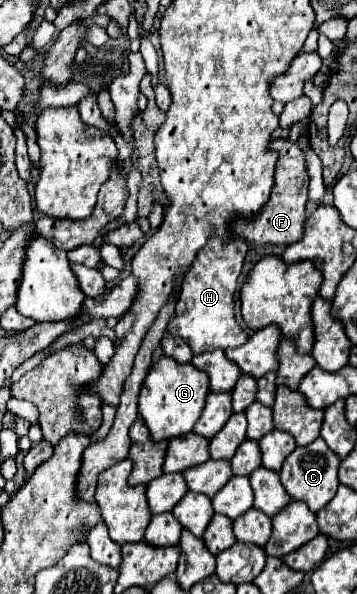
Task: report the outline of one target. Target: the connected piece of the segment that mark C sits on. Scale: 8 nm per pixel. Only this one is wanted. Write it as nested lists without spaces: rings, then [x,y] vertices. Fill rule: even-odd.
[[[317,438],[305,448],[295,448],[293,454],[285,460],[285,466],[281,468],[281,484],[285,486],[285,490],[293,500],[303,500],[307,502],[311,512],[319,512],[337,494],[339,464],[341,464],[341,458],[337,458],[337,454],[329,450],[323,438]]]

